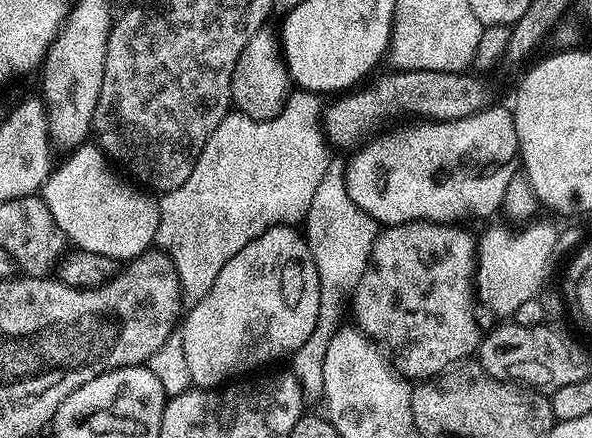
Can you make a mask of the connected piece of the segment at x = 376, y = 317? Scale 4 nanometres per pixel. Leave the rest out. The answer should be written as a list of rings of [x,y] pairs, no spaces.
[[[406,222],[380,229],[370,265],[354,286],[354,321],[386,347],[404,378],[434,378],[478,351],[481,329],[473,310],[476,261],[476,235],[462,225]]]

